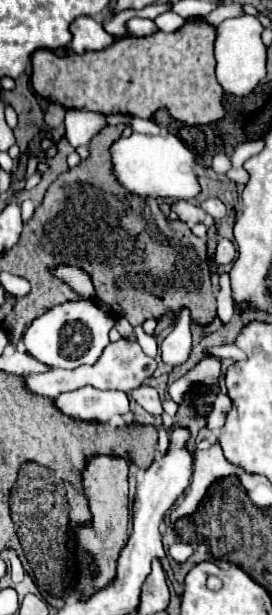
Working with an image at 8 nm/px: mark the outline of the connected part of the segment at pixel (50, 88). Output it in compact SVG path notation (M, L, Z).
M191 19L173 33L155 31L145 37L127 35L103 51L57 57L49 49L39 49L31 57L31 85L35 93L67 109L77 107L103 115L129 113L149 119L157 109L165 107L173 119L185 125L205 125L225 115L221 105L223 89L215 81L213 41L215 27Z

